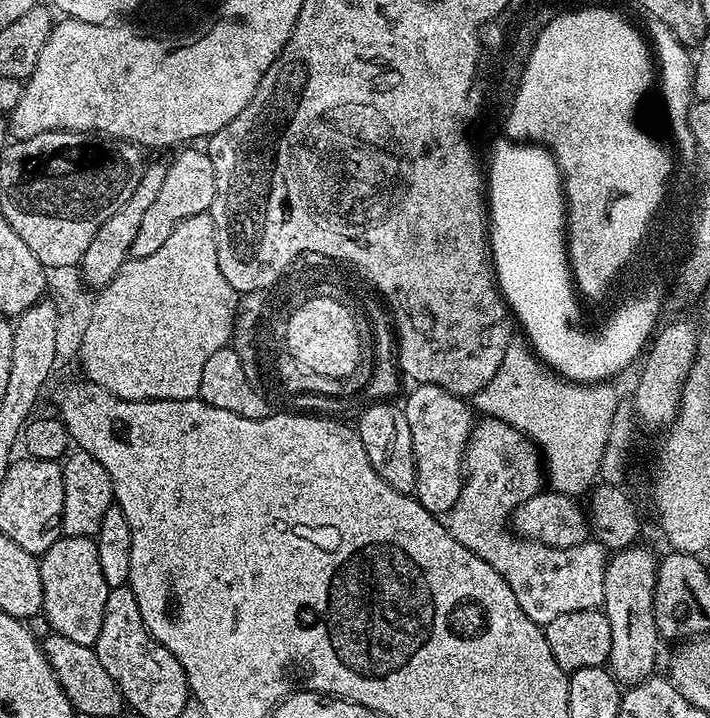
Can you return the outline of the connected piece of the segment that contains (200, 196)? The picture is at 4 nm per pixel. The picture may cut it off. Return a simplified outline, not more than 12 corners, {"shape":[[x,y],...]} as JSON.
{"shape":[[188,146],[168,164],[130,253],[146,258],[214,202],[214,166]]}

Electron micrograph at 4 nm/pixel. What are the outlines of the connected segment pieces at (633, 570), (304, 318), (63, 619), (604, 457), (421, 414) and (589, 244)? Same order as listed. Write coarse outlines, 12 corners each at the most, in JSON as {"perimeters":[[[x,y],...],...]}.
{"perimeters":[[[621,548],[606,566],[606,668],[621,686],[657,671],[658,556]],[[310,298],[283,328],[294,358],[342,378],[360,363],[349,305]],[[95,539],[39,562],[49,629],[95,645],[110,591]],[[523,339],[474,408],[535,441],[549,487],[619,485],[634,412]],[[433,384],[402,407],[414,498],[440,518],[464,485],[474,412]],[[608,8],[540,32],[510,120],[568,172],[607,297],[673,157],[640,125],[642,32]]]}

